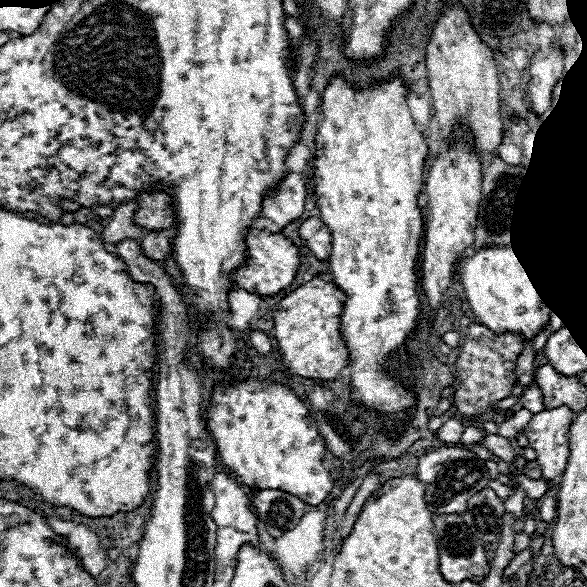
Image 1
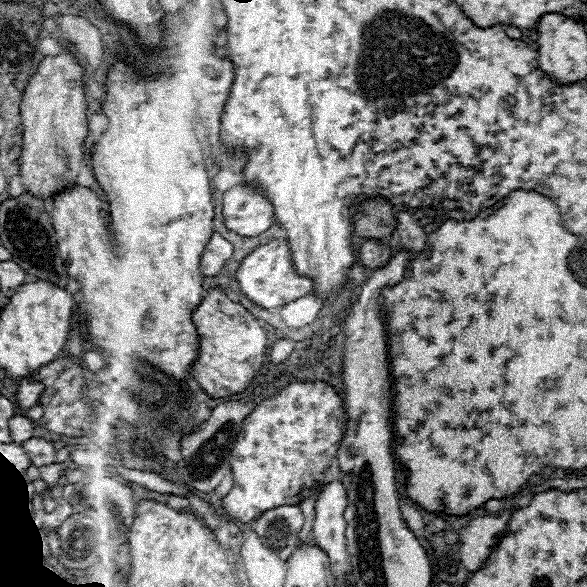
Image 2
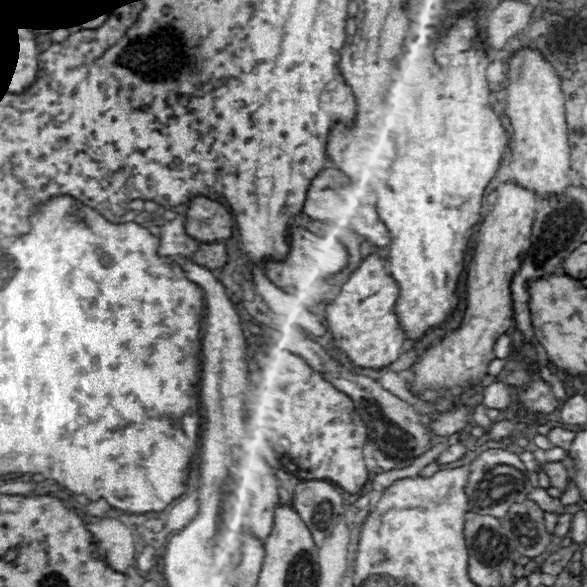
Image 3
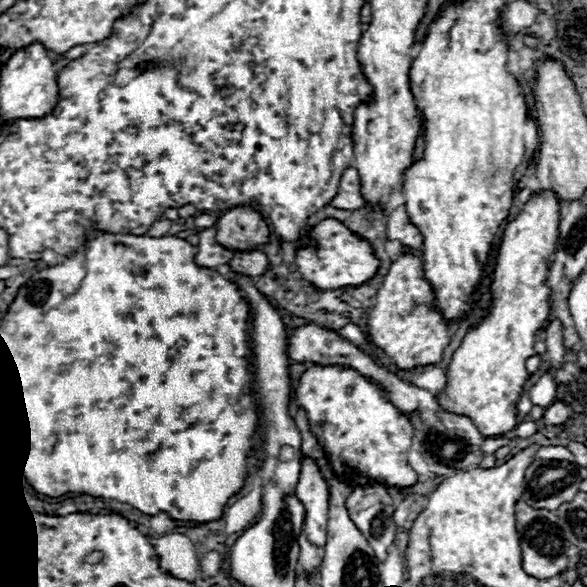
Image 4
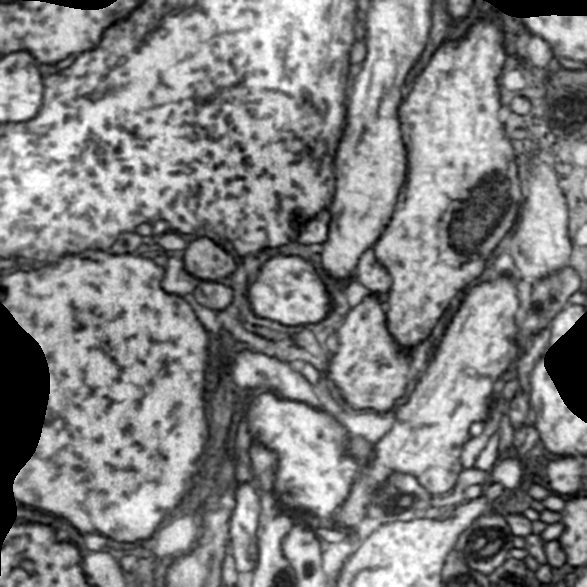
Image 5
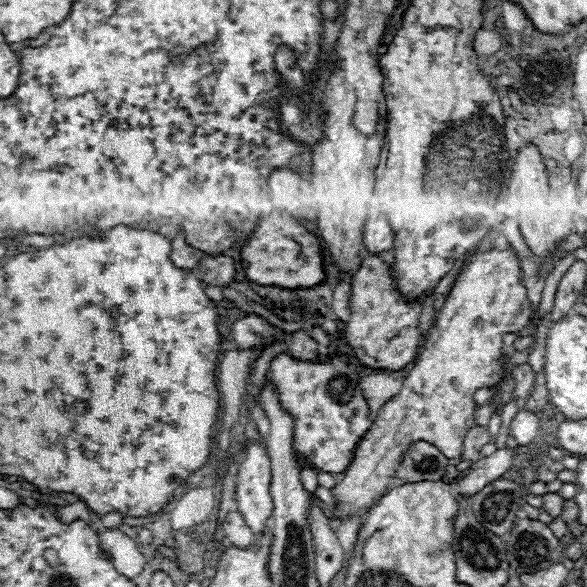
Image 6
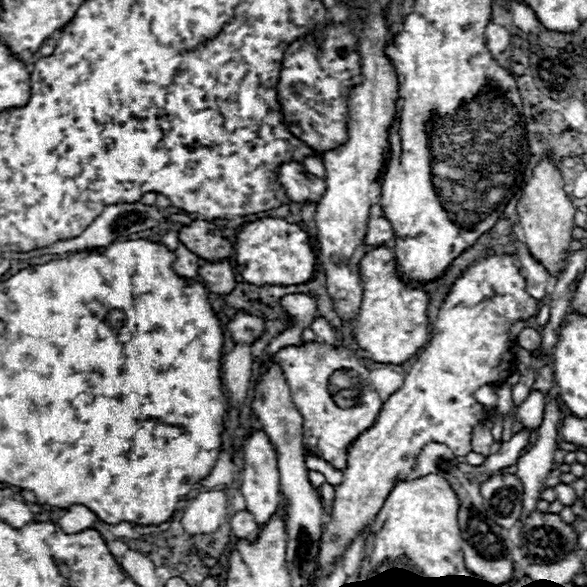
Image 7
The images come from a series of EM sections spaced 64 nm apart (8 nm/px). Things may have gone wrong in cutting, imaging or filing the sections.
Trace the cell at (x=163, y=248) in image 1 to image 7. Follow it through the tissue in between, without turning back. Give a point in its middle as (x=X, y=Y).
(x=218, y=277)

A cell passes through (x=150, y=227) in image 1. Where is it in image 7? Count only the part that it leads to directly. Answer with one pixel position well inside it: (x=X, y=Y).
(x=202, y=237)

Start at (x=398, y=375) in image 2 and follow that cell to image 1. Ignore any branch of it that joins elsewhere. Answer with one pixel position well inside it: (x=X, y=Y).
(x=28, y=355)

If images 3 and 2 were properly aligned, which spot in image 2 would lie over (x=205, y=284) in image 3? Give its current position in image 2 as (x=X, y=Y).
(x=379, y=289)

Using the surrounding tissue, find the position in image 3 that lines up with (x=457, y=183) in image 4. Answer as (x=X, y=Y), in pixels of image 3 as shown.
(x=431, y=184)

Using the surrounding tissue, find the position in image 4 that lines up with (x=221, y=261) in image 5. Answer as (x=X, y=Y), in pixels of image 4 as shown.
(x=254, y=235)

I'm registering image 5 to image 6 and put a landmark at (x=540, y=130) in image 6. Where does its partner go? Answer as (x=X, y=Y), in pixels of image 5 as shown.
(x=559, y=175)

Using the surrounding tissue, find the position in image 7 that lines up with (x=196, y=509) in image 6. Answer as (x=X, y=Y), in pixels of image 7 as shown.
(x=205, y=510)

